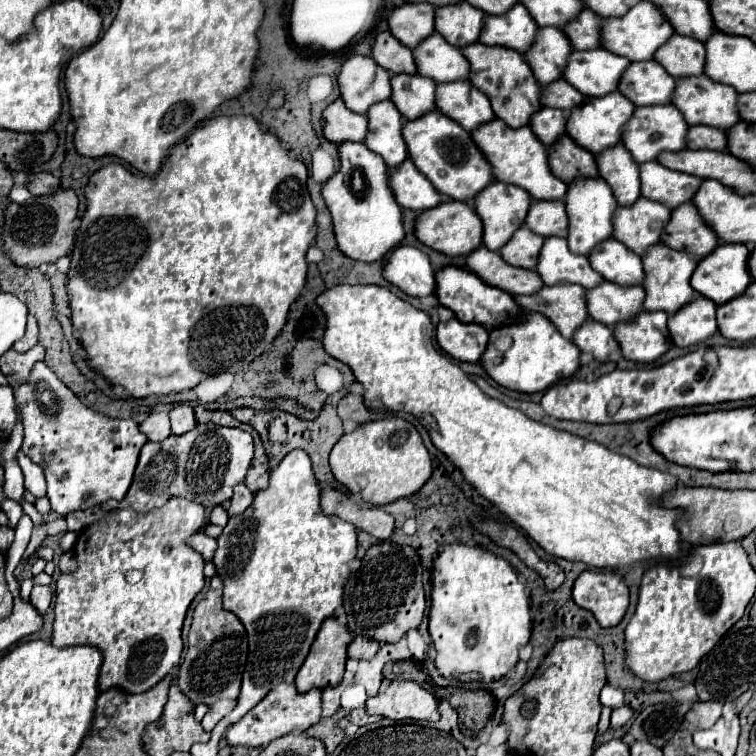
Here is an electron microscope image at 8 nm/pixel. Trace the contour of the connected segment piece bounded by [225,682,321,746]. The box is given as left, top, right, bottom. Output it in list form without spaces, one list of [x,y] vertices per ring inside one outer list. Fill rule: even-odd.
[[[295,684],[275,686],[273,692],[269,692],[269,698],[261,702],[261,706],[253,708],[253,714],[245,714],[237,726],[229,726],[225,736],[229,746],[267,746],[271,740],[285,736],[289,732],[305,732],[313,724],[317,724],[321,718],[321,690],[309,690],[305,694],[299,694]]]

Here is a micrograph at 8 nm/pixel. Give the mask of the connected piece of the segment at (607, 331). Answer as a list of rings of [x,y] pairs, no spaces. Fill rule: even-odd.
[[[595,320],[585,322],[585,326],[581,326],[581,330],[577,330],[577,334],[573,334],[573,342],[581,352],[593,354],[593,358],[599,362],[605,362],[609,358],[609,354],[619,348],[617,340],[613,338],[611,328],[607,328],[601,322],[595,322]]]

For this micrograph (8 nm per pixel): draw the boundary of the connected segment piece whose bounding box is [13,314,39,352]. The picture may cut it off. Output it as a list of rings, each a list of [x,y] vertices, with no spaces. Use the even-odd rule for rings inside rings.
[[[29,314],[29,320],[27,320],[27,332],[25,332],[25,336],[23,336],[21,340],[17,340],[17,342],[13,344],[13,350],[17,350],[17,352],[25,352],[25,350],[33,348],[33,346],[37,344],[37,340],[39,340],[37,320],[33,318],[33,314]]]

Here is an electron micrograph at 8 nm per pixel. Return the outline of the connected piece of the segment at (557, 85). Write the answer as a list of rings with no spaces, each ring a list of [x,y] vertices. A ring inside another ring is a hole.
[[[567,80],[553,82],[553,86],[541,86],[541,106],[559,108],[559,110],[573,110],[583,102],[583,94],[577,92]]]

